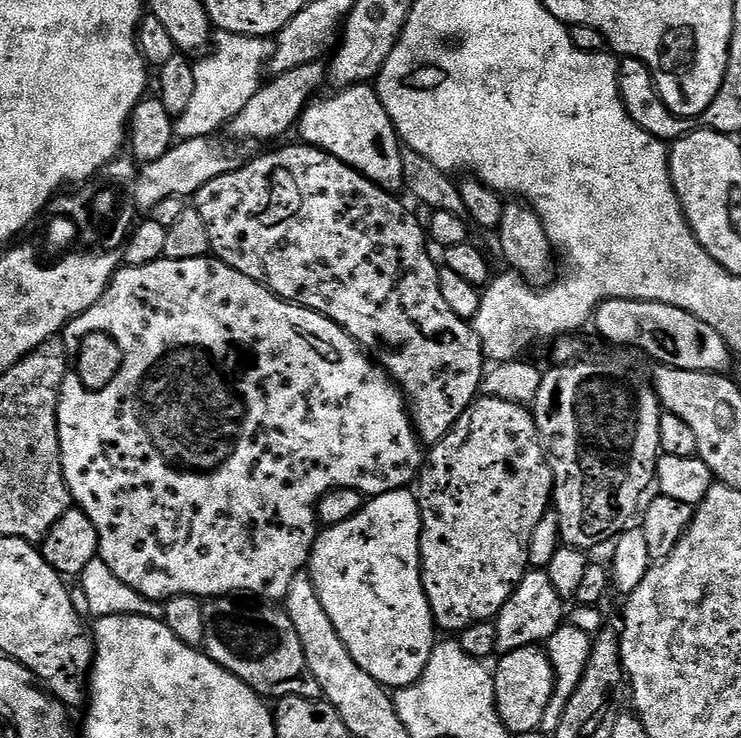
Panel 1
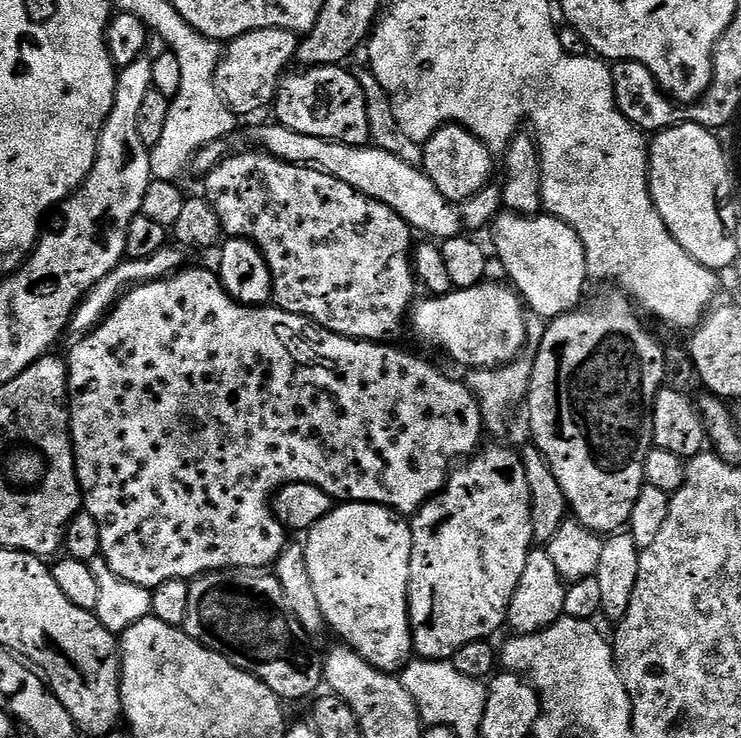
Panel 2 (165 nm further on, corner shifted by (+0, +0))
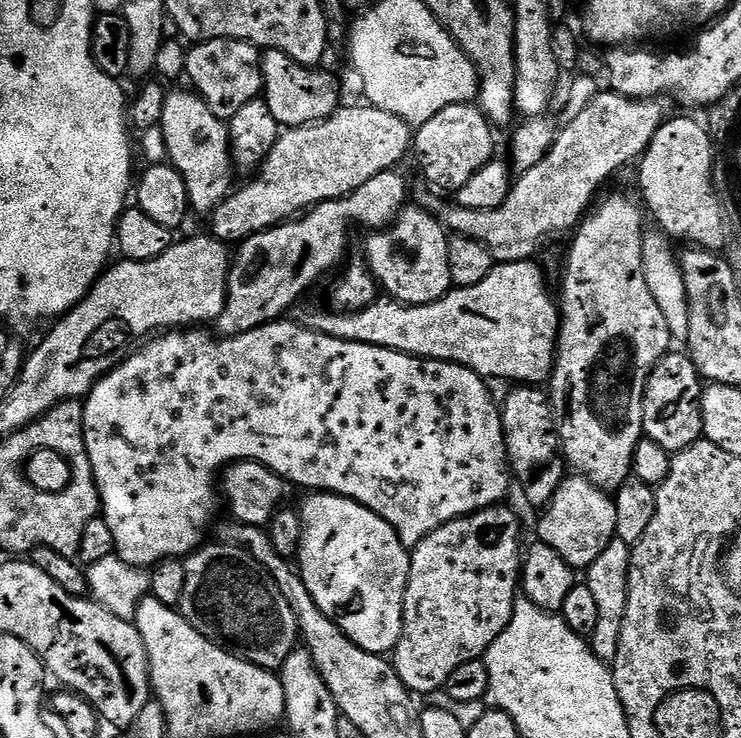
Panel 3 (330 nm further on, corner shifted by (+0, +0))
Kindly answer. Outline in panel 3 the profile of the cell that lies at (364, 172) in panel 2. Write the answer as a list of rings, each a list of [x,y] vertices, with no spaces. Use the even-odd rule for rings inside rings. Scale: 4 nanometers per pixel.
[[[611,90],[597,91],[595,98],[588,103],[582,114],[571,117],[568,125],[561,127],[556,133],[554,146],[530,170],[519,173],[511,185],[508,197],[496,209],[468,209],[457,202],[447,204],[435,191],[427,190],[418,200],[419,207],[429,211],[449,233],[466,238],[474,238],[492,249],[493,261],[509,264],[515,260],[532,260],[535,252],[543,246],[544,240],[556,236],[559,232],[571,233],[584,219],[597,199],[596,191],[611,178],[615,172],[623,170],[627,164],[635,165],[650,146],[654,134],[673,115],[674,104],[668,98],[650,100],[631,100]]]

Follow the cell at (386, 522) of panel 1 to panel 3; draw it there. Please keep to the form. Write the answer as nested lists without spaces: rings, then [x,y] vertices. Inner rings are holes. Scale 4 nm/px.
[[[330,492],[312,494],[299,509],[304,533],[298,553],[298,571],[310,590],[310,598],[318,602],[318,610],[326,614],[362,650],[375,656],[390,654],[402,634],[404,621],[404,595],[412,561],[409,549],[400,541],[400,535],[378,514],[356,500],[334,496]]]

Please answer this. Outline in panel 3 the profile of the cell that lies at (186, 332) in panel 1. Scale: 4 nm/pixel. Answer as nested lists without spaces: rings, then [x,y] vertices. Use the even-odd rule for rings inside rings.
[[[288,318],[273,320],[271,324],[262,324],[237,336],[217,338],[209,332],[168,330],[149,339],[119,366],[111,368],[83,401],[86,454],[90,454],[90,466],[94,470],[94,482],[100,495],[104,521],[106,526],[110,526],[110,534],[114,534],[115,555],[122,562],[135,568],[151,569],[164,560],[191,556],[205,543],[204,531],[208,527],[209,531],[217,519],[218,477],[223,469],[238,460],[256,460],[259,464],[265,464],[288,481],[289,485],[296,487],[297,484],[300,488],[312,488],[308,490],[317,493],[330,492],[334,496],[345,496],[348,500],[358,501],[384,519],[400,535],[400,541],[409,550],[422,542],[422,538],[438,530],[438,526],[446,526],[446,522],[456,520],[459,516],[470,516],[483,508],[495,508],[507,497],[510,469],[500,409],[497,401],[492,401],[492,396],[488,393],[489,385],[485,377],[479,376],[474,370],[461,364],[452,364],[448,360],[423,360],[421,356],[395,352],[382,346],[330,338],[312,328],[305,328],[299,322],[291,324]]]

